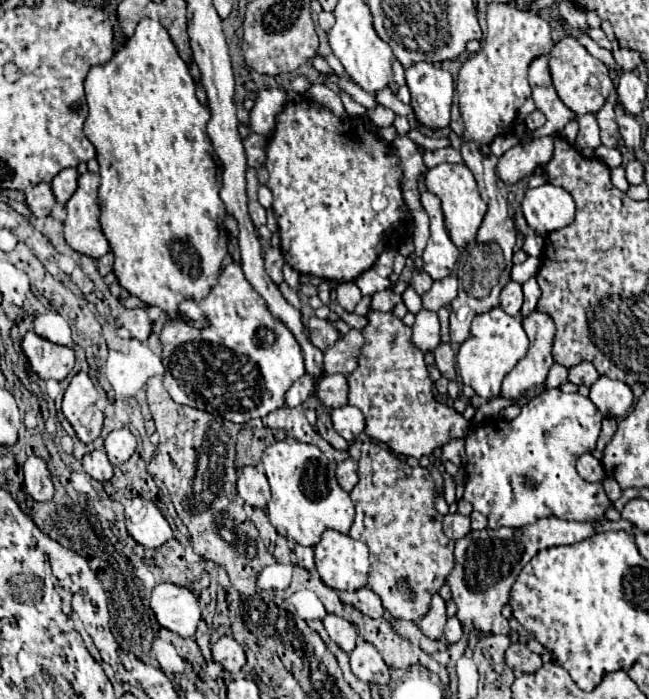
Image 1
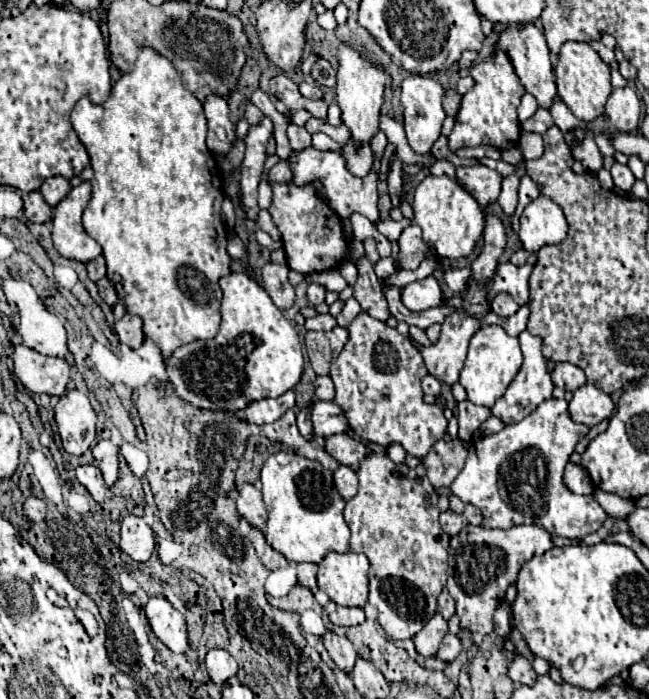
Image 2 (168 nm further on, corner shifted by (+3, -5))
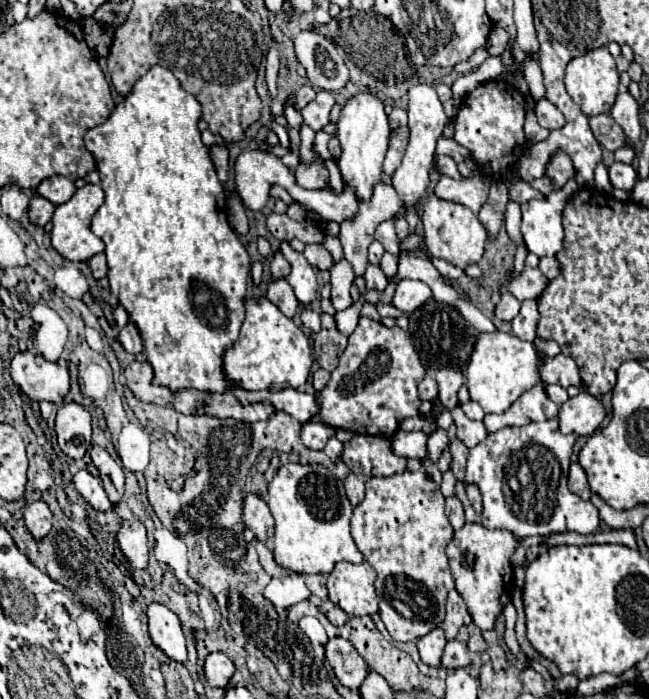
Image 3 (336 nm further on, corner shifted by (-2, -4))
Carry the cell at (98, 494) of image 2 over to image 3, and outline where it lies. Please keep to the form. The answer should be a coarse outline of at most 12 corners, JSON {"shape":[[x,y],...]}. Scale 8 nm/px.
{"shape":[[77,471],[73,485],[95,509],[109,511],[101,479],[89,471]]}

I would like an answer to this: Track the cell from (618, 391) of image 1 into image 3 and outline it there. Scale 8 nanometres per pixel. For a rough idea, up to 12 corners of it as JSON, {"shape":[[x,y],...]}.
{"shape":[[587,391],[559,407],[559,431],[589,437],[605,419]]}

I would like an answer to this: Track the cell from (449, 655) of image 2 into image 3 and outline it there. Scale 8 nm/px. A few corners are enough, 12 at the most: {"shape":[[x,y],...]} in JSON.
{"shape":[[465,643],[445,645],[441,667],[459,669],[471,663]]}

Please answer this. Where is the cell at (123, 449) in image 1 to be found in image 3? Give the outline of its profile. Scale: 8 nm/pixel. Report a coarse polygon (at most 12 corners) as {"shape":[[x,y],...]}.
{"shape":[[103,447],[91,449],[109,501],[123,495],[121,465]]}

